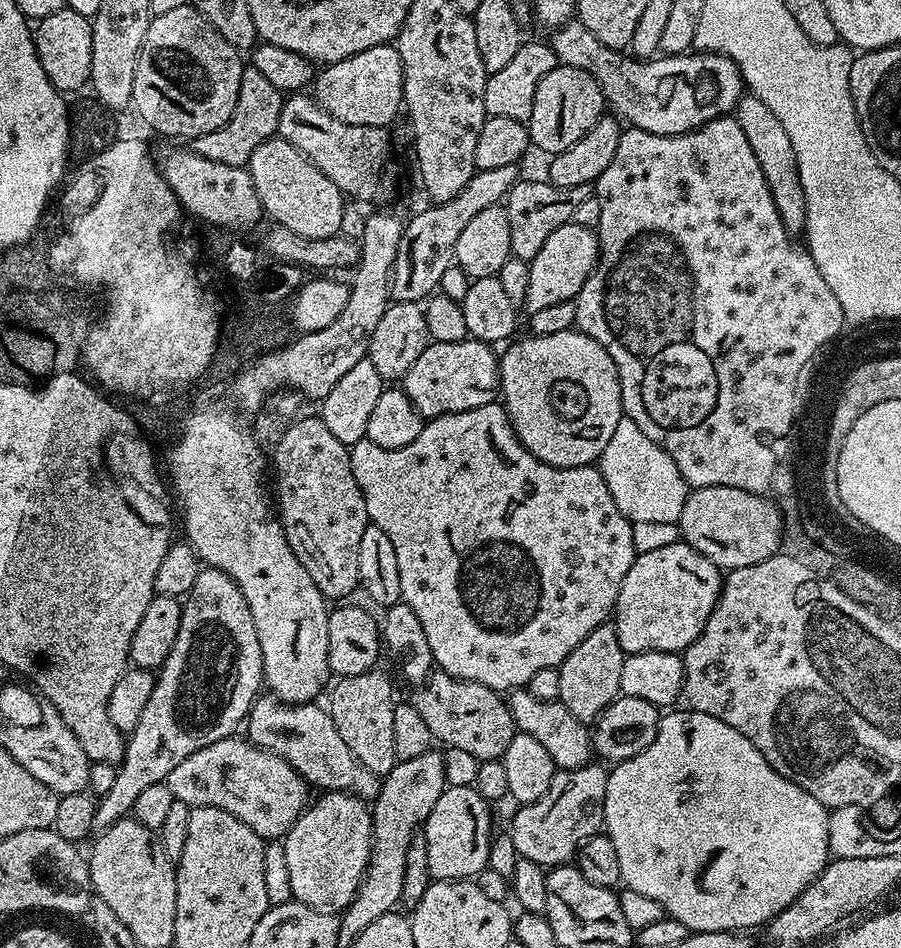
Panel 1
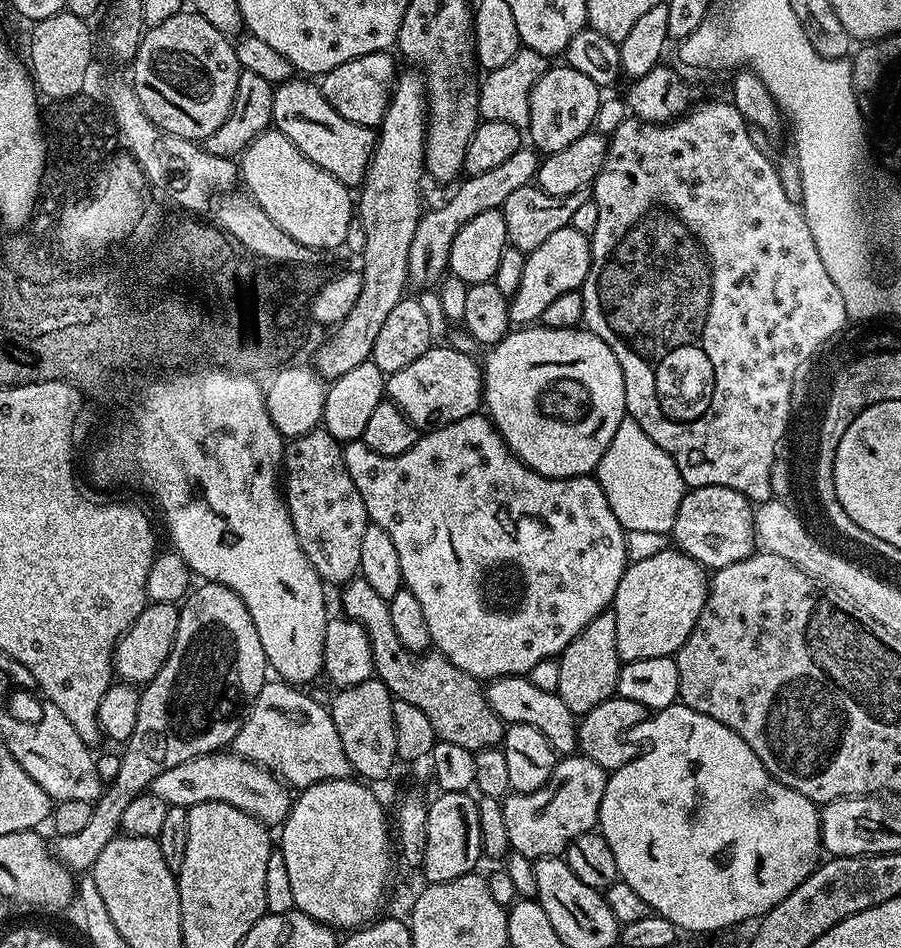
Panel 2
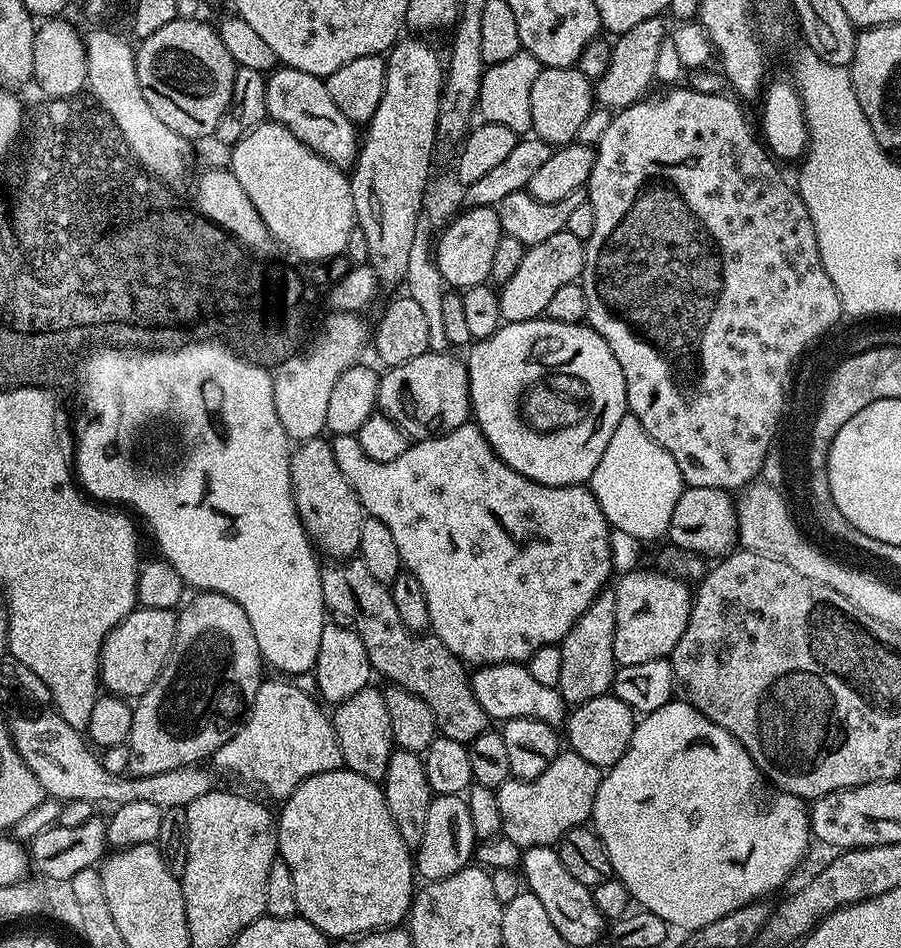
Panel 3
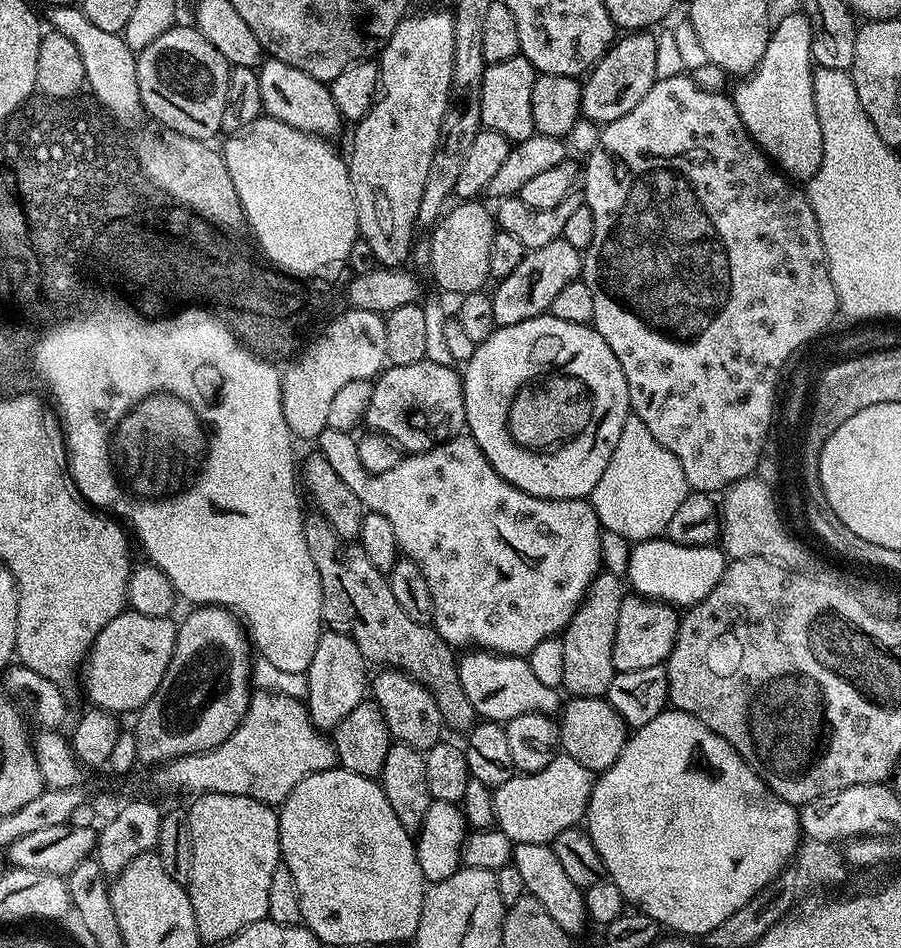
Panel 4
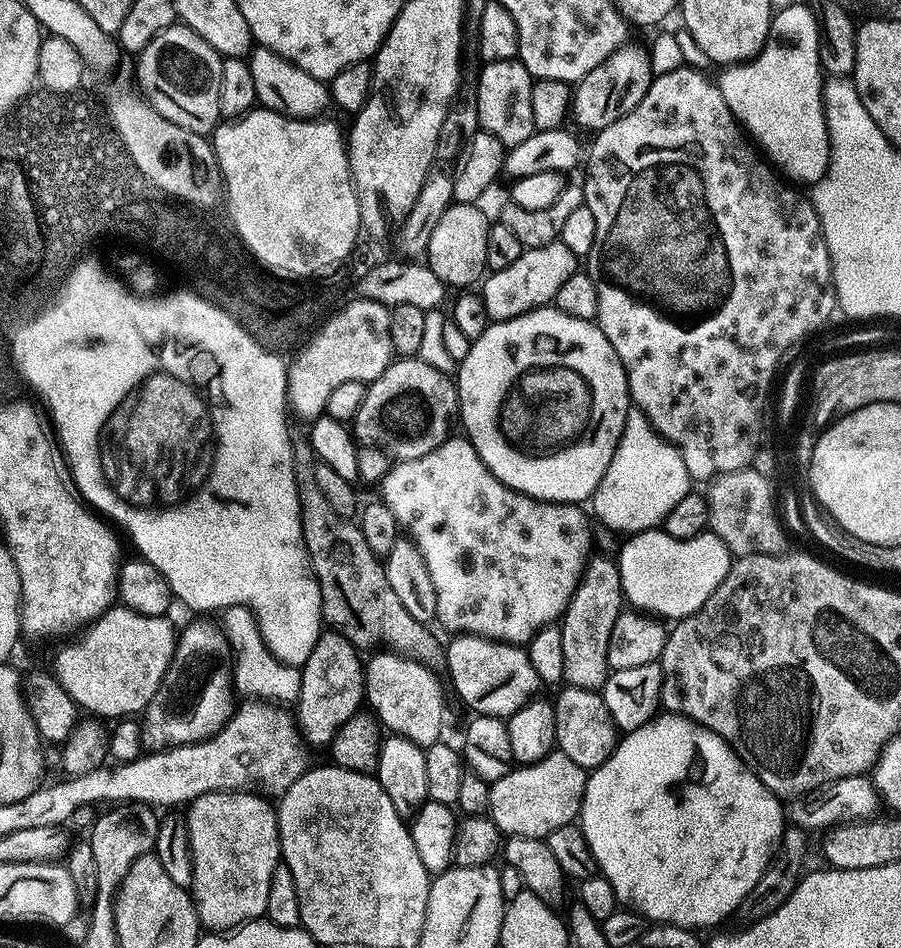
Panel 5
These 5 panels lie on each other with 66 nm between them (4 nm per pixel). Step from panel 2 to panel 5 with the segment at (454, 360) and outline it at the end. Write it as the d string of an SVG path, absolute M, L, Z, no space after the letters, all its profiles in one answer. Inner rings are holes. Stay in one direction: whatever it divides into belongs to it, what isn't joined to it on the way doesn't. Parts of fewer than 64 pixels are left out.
M396 358L378 379L365 387L362 406L358 406L350 421L350 433L361 449L372 448L387 456L389 461L413 460L422 458L422 454L430 454L430 450L442 446L442 442L447 440L453 431L457 412L456 385L445 373L434 370L419 358Z

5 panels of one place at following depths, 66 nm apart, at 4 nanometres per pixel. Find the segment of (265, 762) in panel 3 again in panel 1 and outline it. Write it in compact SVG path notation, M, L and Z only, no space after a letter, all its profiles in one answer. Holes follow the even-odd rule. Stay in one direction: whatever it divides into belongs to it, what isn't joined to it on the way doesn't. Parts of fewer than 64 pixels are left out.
M264 694L252 705L246 721L247 739L260 748L274 753L294 766L294 770L309 786L329 792L351 792L365 802L375 801L380 793L381 777L376 776L342 742L338 726L319 703L286 704L271 694Z

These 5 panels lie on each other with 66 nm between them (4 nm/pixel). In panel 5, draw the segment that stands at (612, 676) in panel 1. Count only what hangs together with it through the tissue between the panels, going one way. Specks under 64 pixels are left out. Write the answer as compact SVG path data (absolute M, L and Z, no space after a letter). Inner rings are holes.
M596 554L589 559L580 573L576 588L569 598L568 609L564 612L558 627L562 634L562 666L564 680L573 688L600 690L610 675L604 649L610 640L610 630L622 611L620 575L616 570L616 560L604 554Z

